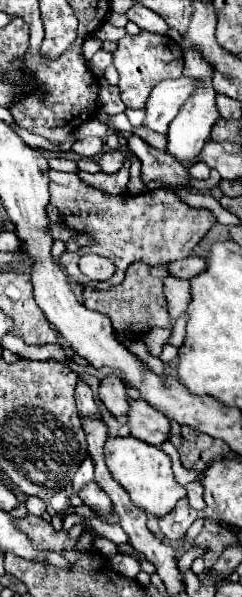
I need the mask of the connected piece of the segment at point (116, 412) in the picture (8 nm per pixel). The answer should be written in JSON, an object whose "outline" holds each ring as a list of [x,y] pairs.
{"outline":[[[114,374],[106,376],[100,382],[98,396],[100,396],[102,404],[112,412],[112,416],[124,416],[124,414],[128,414],[130,404],[128,404],[126,386],[124,386],[124,382],[118,376],[114,376]]]}

